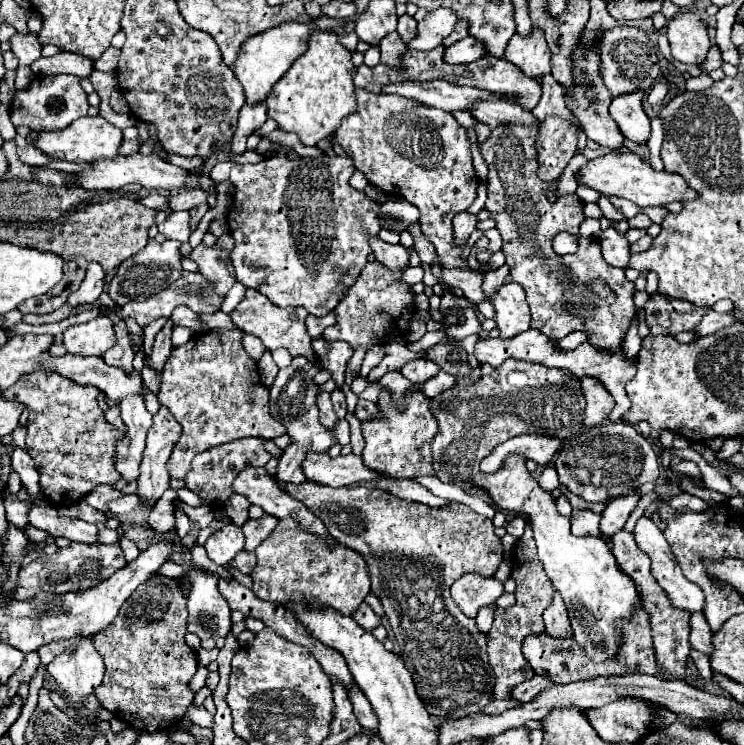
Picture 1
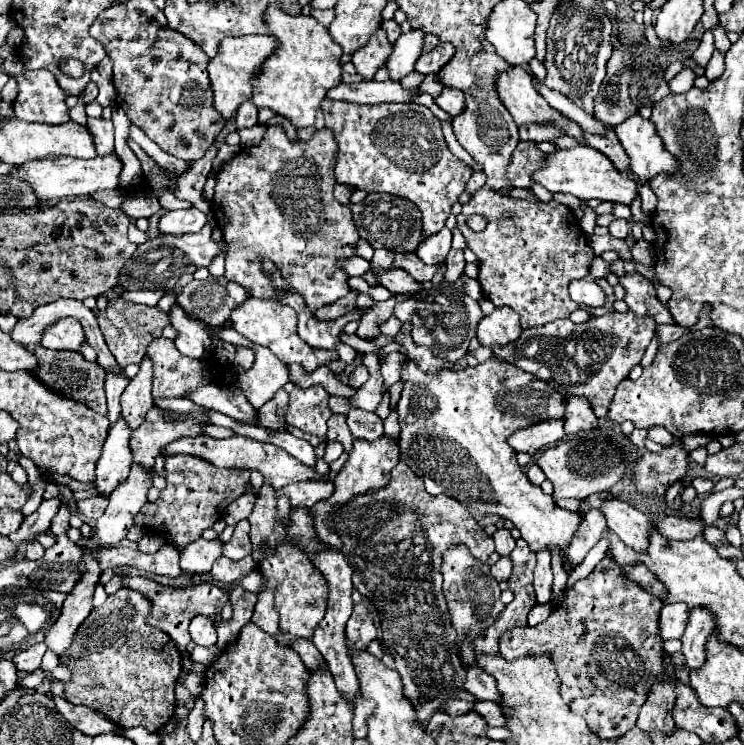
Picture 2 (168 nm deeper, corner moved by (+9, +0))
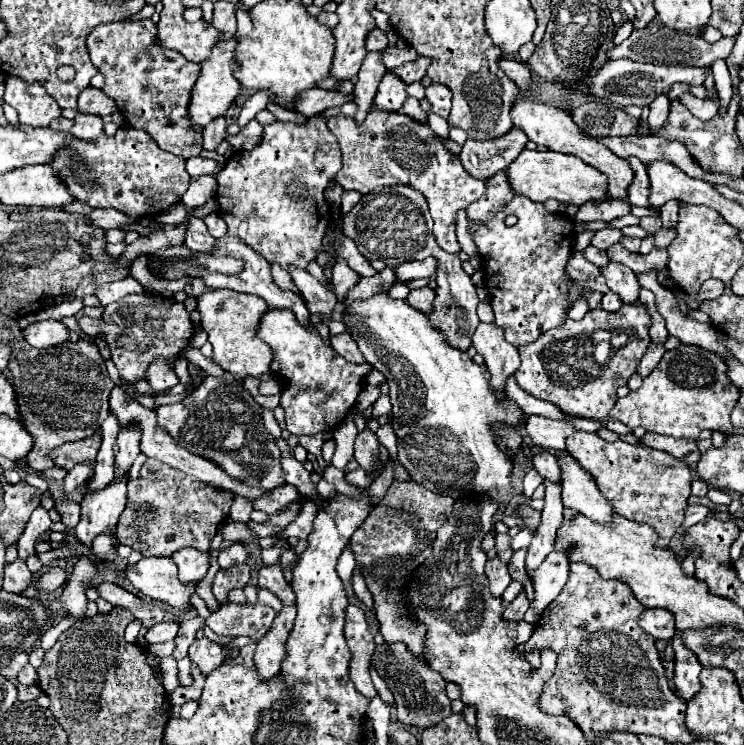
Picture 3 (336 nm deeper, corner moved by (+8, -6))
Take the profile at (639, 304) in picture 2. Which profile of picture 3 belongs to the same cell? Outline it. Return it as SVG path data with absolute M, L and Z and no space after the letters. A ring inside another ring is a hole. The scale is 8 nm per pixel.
M610 262L606 268L602 268L602 276L606 278L606 284L612 292L616 292L624 304L636 304L638 296L640 296L640 282L638 276L622 264Z

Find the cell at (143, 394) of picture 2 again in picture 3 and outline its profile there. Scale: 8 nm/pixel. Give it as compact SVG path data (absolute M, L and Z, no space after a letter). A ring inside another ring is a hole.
M124 424L124 428L120 428L118 448L120 448L120 452L116 454L116 468L118 470L116 470L114 480L128 476L132 462L140 454L140 428L136 428L136 424Z

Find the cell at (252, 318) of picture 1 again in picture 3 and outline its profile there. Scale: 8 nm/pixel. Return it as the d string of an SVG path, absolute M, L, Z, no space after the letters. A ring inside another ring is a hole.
M268 310L264 314L264 320L260 320L260 340L264 340L272 348L272 364L270 372L276 374L278 378L286 380L286 386L282 390L280 406L286 410L286 428L290 434L300 436L300 434L320 434L334 430L350 412L350 408L356 402L358 392L364 386L364 378L370 372L370 364L352 364L344 360L340 354L336 354L330 346L324 344L318 332L312 328L304 328L296 316L290 310Z

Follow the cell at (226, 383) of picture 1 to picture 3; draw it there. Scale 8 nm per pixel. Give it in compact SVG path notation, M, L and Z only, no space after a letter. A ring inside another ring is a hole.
M156 358L156 360L152 360L152 364L148 366L146 382L150 384L150 388L152 388L154 392L166 394L172 386L180 384L180 378L178 378L176 372L174 372L174 364L170 364L170 362L164 360L164 358Z

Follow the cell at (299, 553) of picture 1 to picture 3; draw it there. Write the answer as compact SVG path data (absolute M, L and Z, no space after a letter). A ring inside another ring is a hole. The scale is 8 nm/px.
M296 604L282 606L272 628L268 630L268 634L260 640L256 648L256 656L254 656L256 668L264 680L274 678L280 672L280 664L286 656L286 642L292 632L294 618L296 618Z

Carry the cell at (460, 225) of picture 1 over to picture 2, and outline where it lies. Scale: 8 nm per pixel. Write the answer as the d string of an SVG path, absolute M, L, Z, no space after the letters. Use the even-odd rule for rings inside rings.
M443 228L441 232L427 236L421 246L415 250L415 254L425 262L425 264L443 264L447 252L451 250L451 230Z

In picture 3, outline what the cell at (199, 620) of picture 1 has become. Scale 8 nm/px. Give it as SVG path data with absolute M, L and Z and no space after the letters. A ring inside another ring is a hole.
M200 638L196 644L190 646L188 656L192 658L192 664L196 664L204 676L208 676L216 666L220 666L228 656L236 654L238 648L224 648L222 644L216 644L208 638Z

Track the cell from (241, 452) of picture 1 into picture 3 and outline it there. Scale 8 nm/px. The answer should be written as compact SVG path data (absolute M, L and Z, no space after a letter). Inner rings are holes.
M148 458L142 464L140 476L128 482L128 502L118 524L120 544L132 546L144 556L172 556L186 546L206 552L210 540L230 512L232 498L232 492L200 484L200 480L186 480L176 468L168 468L168 464Z

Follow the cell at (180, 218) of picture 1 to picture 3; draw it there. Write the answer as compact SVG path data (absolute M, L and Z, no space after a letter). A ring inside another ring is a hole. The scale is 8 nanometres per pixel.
M190 216L186 224L186 236L184 246L188 246L194 252L208 252L214 246L214 238L208 234L208 228L202 218Z

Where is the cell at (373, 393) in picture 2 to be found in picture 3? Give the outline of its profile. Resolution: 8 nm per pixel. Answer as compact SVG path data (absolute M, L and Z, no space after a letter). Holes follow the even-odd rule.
M344 332L344 334L340 334L340 336L332 336L332 348L334 348L340 356L348 358L350 362L366 364L366 362L364 362L364 358L362 358L362 352L358 350L356 342L350 338L350 334L348 334L348 332Z

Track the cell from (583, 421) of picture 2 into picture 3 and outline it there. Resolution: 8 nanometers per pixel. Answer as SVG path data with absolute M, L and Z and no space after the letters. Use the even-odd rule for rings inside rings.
M576 432L568 436L566 450L594 476L598 488L620 516L652 524L660 534L658 546L668 546L684 522L686 500L690 496L692 470L684 460L656 448L638 448L620 439L607 442L596 432Z

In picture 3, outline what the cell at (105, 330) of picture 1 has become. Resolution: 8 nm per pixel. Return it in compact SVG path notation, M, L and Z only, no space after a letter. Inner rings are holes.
M42 320L26 326L22 330L26 342L34 348L52 348L70 340L70 332L62 322L56 320Z

